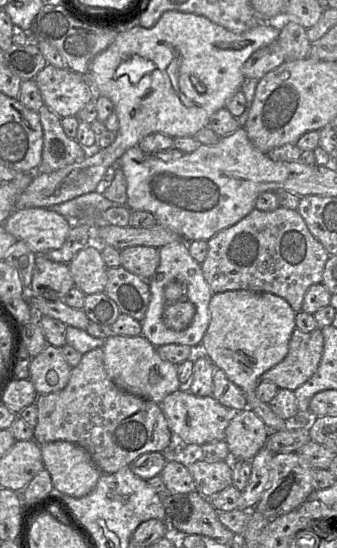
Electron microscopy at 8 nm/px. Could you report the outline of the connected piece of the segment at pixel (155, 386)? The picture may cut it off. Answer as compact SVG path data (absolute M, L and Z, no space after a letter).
M143 335L106 338L102 347L104 367L108 377L121 390L160 404L166 396L181 389L177 365L164 360Z

